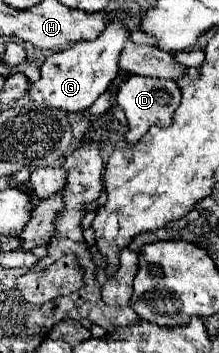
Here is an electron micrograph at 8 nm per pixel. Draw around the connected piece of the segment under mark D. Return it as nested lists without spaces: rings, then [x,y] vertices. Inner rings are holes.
[[[129,76],[123,86],[119,86],[117,92],[117,104],[123,108],[127,120],[129,120],[129,132],[125,134],[125,142],[129,146],[137,144],[137,140],[143,138],[143,134],[151,126],[167,126],[171,122],[171,116],[175,108],[181,102],[181,90],[175,80],[161,80],[161,78],[149,78],[149,76]]]

